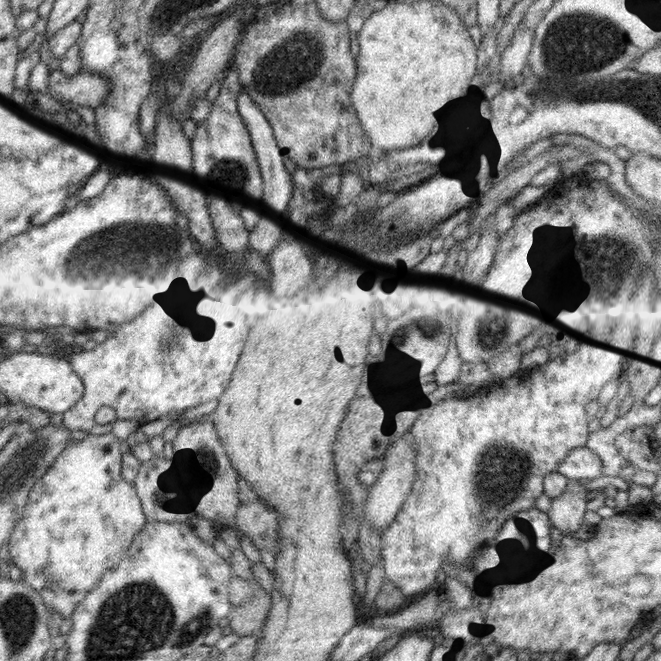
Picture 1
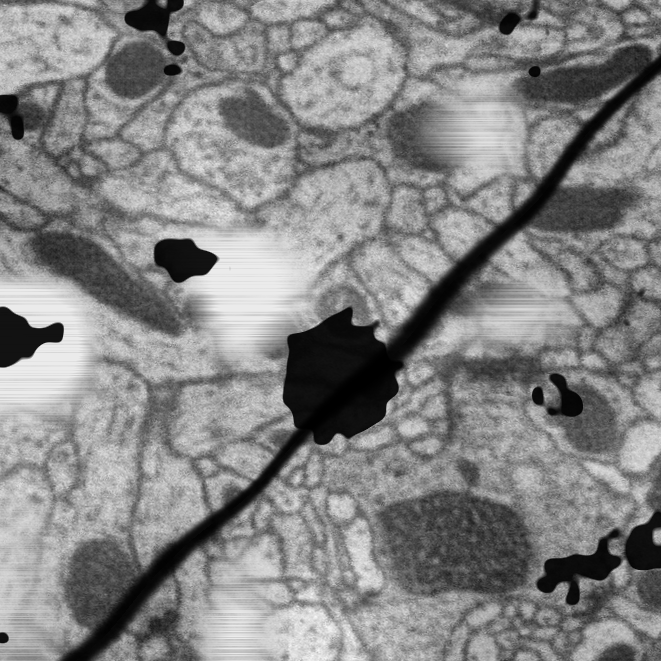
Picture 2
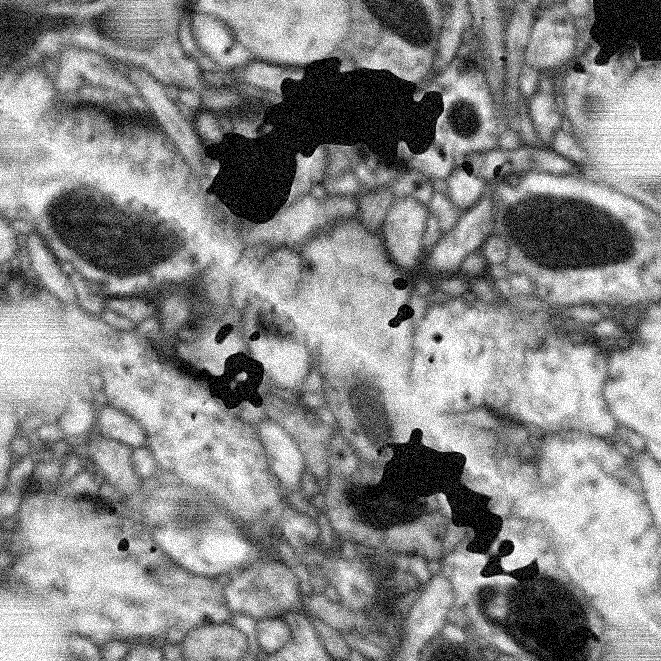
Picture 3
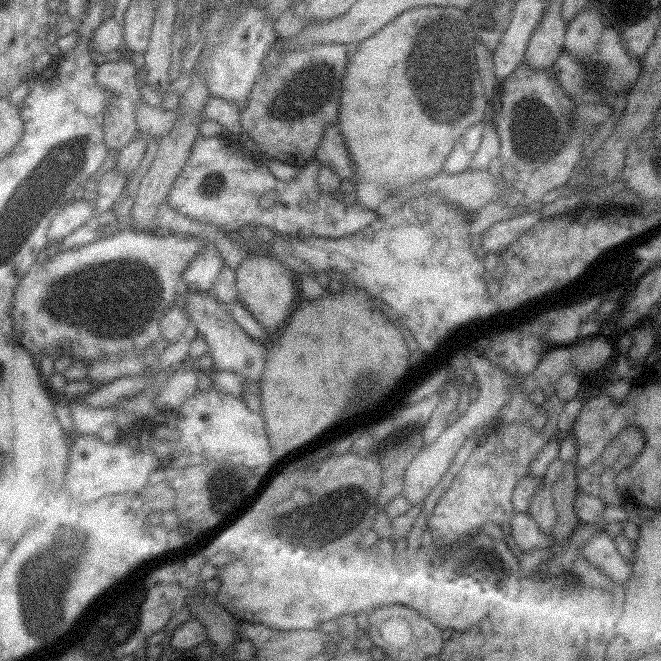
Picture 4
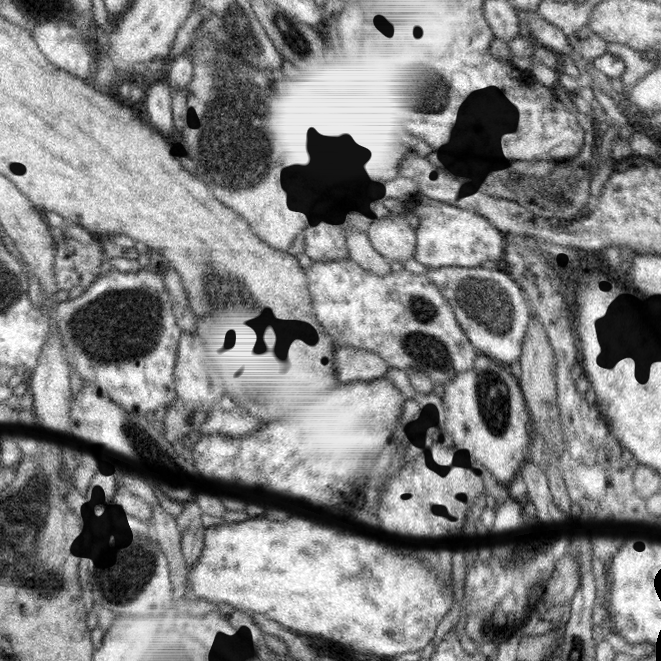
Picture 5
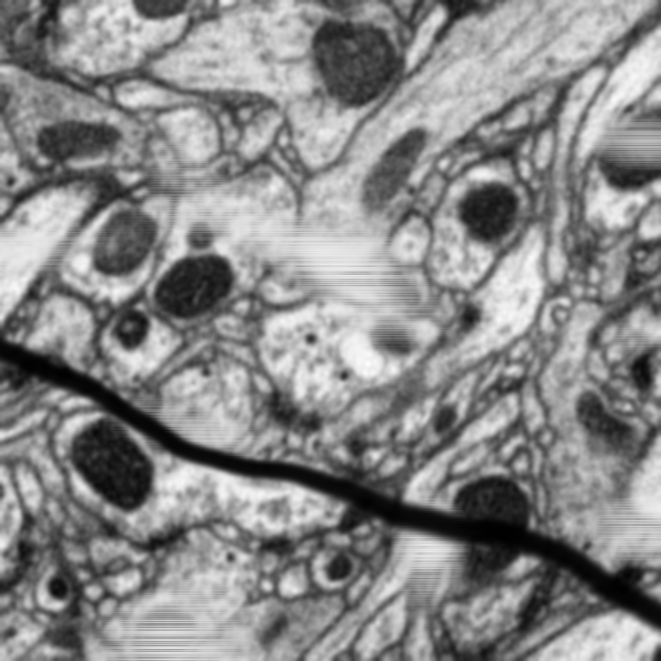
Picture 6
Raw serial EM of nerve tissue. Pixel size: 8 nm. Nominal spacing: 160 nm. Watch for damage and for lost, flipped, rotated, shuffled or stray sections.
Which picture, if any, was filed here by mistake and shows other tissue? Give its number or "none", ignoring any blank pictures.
2

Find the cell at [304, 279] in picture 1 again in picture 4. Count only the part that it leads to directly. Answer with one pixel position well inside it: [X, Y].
[266, 287]

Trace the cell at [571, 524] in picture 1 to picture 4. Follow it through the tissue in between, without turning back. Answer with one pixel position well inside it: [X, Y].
[543, 510]

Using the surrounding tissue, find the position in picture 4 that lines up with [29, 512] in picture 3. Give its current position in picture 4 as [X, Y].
[622, 597]

